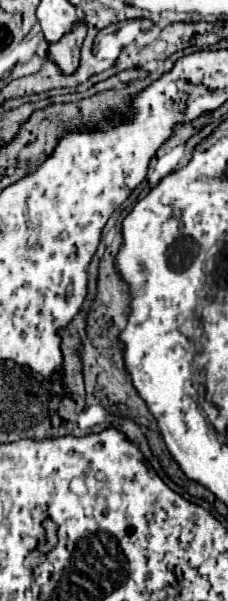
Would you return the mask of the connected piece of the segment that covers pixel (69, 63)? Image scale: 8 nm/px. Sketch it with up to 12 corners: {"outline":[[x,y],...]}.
{"outline":[[85,23],[49,45],[49,59],[63,75],[79,67]]}

